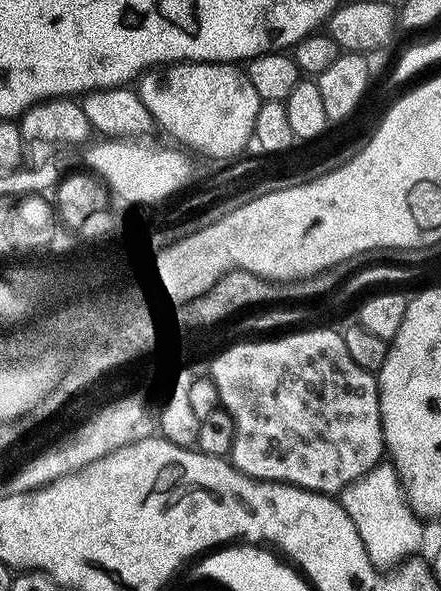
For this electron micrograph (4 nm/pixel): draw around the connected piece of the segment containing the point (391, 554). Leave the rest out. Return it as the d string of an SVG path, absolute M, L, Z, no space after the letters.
M379 463L369 474L349 482L337 499L345 514L353 518L353 526L357 526L357 534L361 534L361 542L365 542L365 550L376 569L394 569L418 553L415 551L423 544L424 521L411 509L394 464Z

